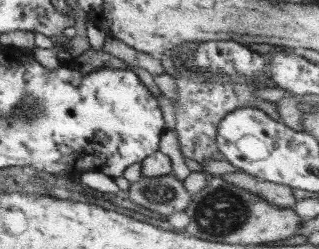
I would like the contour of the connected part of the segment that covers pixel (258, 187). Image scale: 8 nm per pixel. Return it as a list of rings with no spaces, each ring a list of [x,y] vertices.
[[[230,170],[222,176],[225,181],[260,196],[273,206],[294,208],[296,205],[297,200],[291,187],[258,179],[257,177],[250,176],[245,171],[234,172]]]

